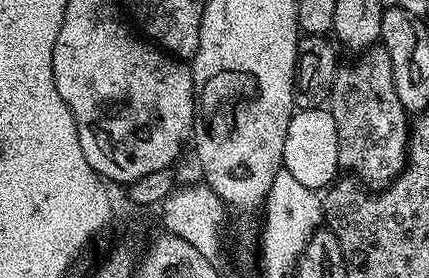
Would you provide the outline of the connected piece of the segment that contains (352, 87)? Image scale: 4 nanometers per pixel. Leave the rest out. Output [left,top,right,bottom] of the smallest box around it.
[327,45,411,189]

